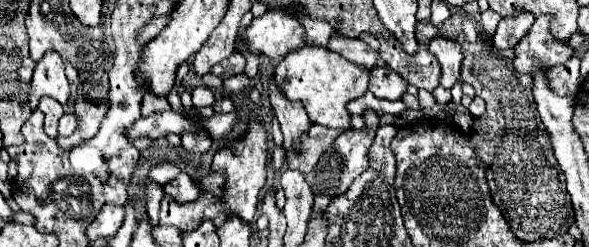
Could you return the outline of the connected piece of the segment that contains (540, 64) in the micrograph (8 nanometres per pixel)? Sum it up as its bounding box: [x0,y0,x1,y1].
[513,16,573,76]

